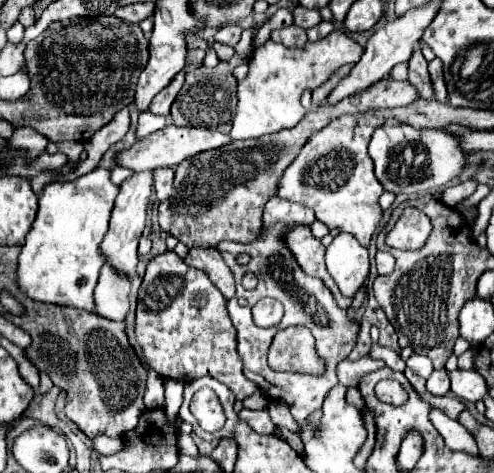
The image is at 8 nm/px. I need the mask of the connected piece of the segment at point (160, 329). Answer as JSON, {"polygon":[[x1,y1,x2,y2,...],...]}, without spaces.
{"polygon":[[174,251,148,261,138,291,134,333,146,365,162,379,188,383,196,377,210,375,228,385,238,401,258,391,258,385,250,383,242,373,242,361,236,353,236,329,228,319,226,299,210,283,206,273,188,267]]}

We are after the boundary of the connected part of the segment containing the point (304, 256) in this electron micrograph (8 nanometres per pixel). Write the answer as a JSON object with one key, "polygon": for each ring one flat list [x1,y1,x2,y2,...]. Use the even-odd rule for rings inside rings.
{"polygon":[[296,227,294,231,288,231,286,233,286,243,290,247,290,251,296,255,296,261,300,263,302,271,308,273,308,275,314,275,318,279,322,279,326,283,326,287,332,291,338,307,344,307,348,309,350,307,350,299,346,299,338,285,334,283,334,279,330,277,330,273,326,271,326,265,324,265,324,253,326,253,326,247,320,243,320,239,316,239,310,231,310,227]]}

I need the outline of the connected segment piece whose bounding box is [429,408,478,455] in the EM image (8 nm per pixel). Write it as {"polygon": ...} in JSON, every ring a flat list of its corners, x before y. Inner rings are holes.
{"polygon":[[437,408,431,410,429,417,450,449,466,451,468,455,478,455,478,447,474,443,474,437,457,420,449,418]]}

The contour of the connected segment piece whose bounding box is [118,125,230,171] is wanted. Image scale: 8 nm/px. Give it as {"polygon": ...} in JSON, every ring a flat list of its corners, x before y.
{"polygon":[[166,125,164,129,156,131,154,135,146,139,138,139,130,149,122,151,118,155,118,163,122,167,128,167,132,171,146,171,146,169,156,169,156,167,176,167,180,161,194,157,196,153,208,151,208,149,218,149,230,141,228,135,220,131,200,131,196,127,176,127,176,125]]}

